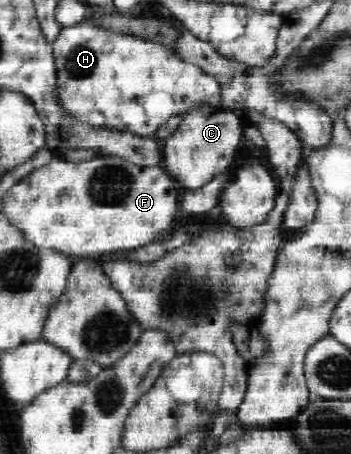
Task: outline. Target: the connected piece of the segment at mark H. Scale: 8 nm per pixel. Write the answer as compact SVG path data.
M83 20L83 22L73 26L62 27L60 33L52 42L52 48L57 67L57 100L59 104L61 104L62 110L65 110L66 114L73 116L73 118L93 125L94 127L125 130L137 136L153 137L157 130L163 126L164 122L171 119L172 116L177 116L201 105L217 106L221 105L222 102L221 85L219 81L210 74L207 74L202 68L190 63L185 63L177 56L177 53L173 52L173 49L169 49L165 45L154 43L153 41L138 39L135 36L107 31L105 28L99 28L97 25L89 22L89 20Z

